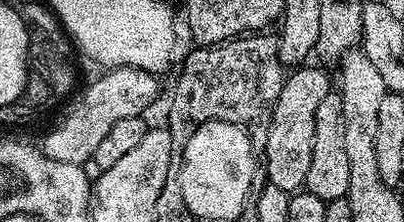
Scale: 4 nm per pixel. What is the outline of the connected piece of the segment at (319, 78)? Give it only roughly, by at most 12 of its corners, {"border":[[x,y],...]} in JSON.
{"border":[[317,64],[285,74],[270,120],[266,178],[306,184],[316,111],[332,91]]}

